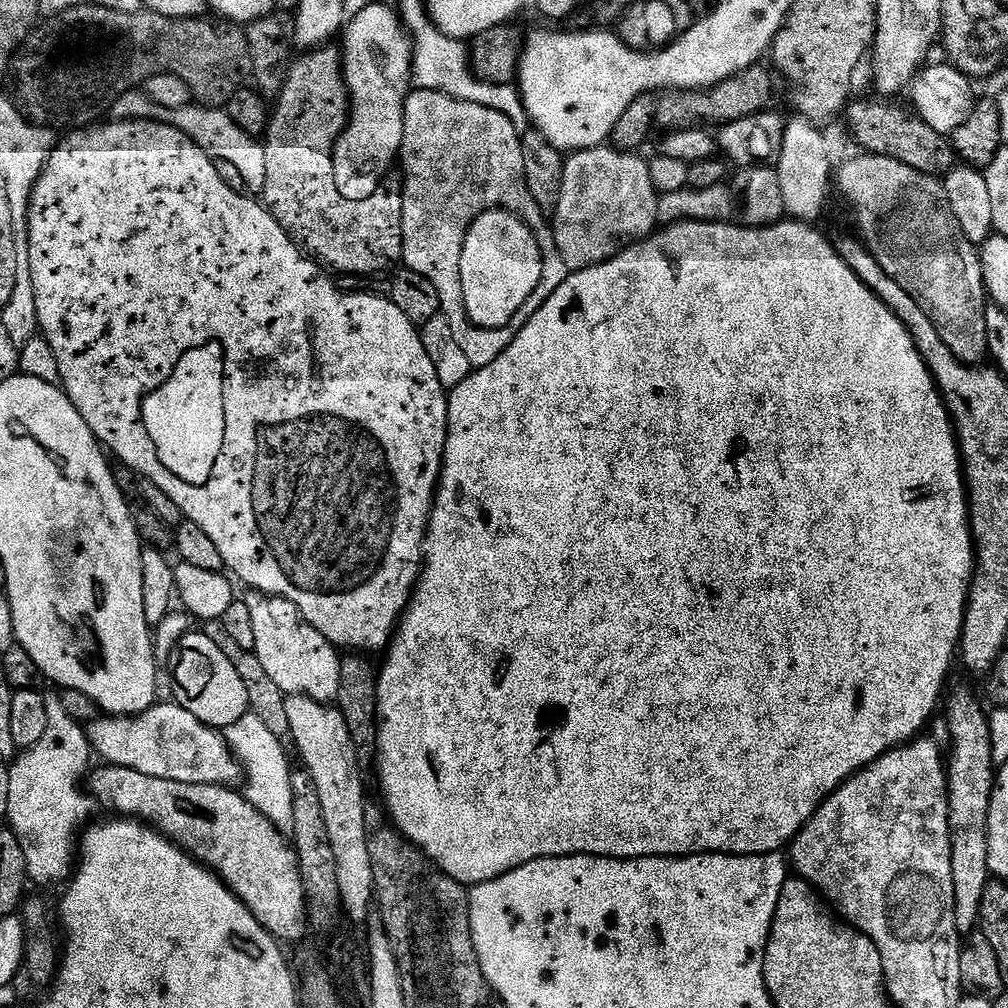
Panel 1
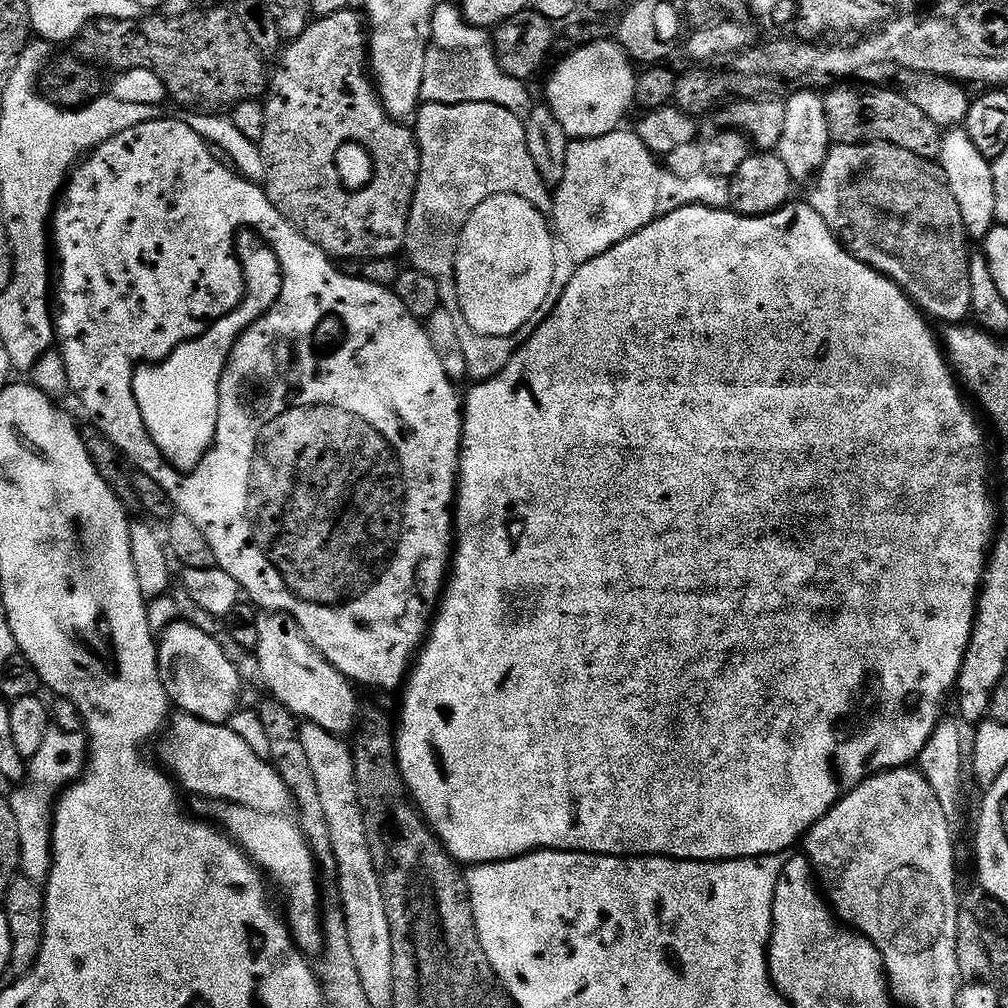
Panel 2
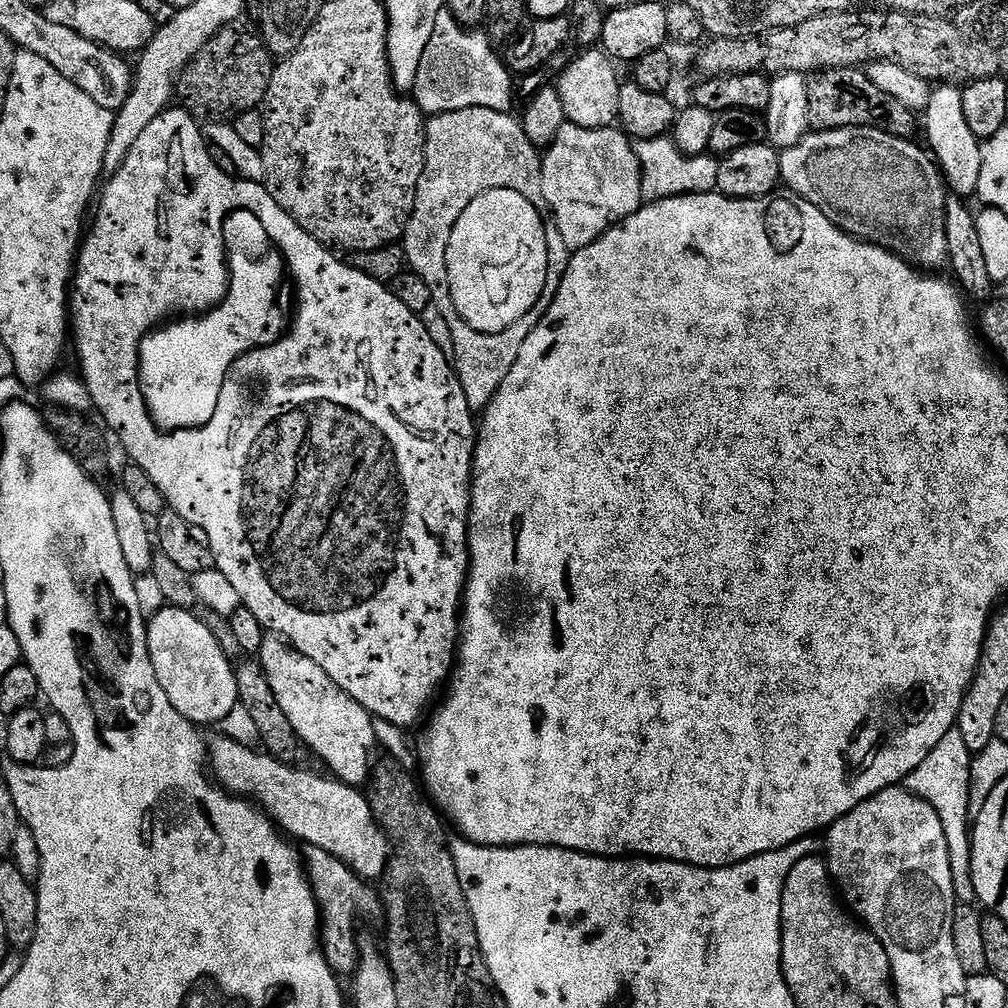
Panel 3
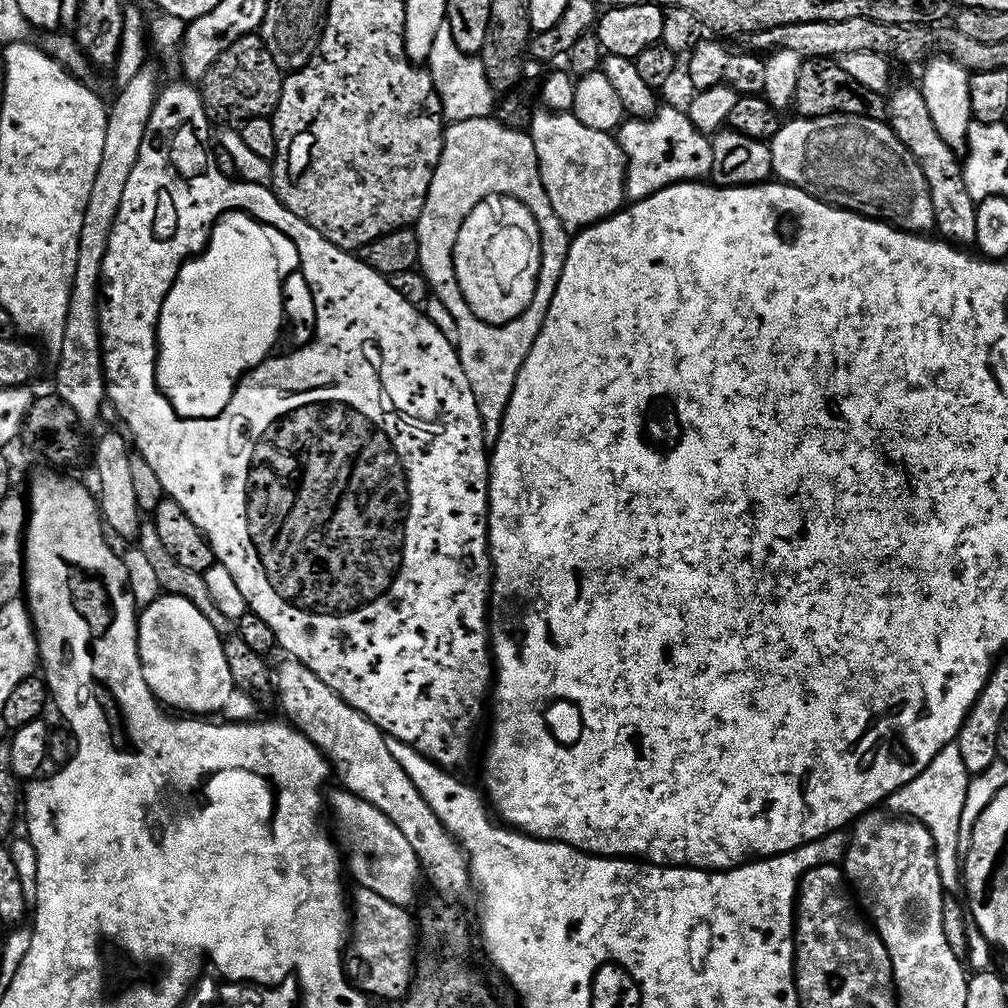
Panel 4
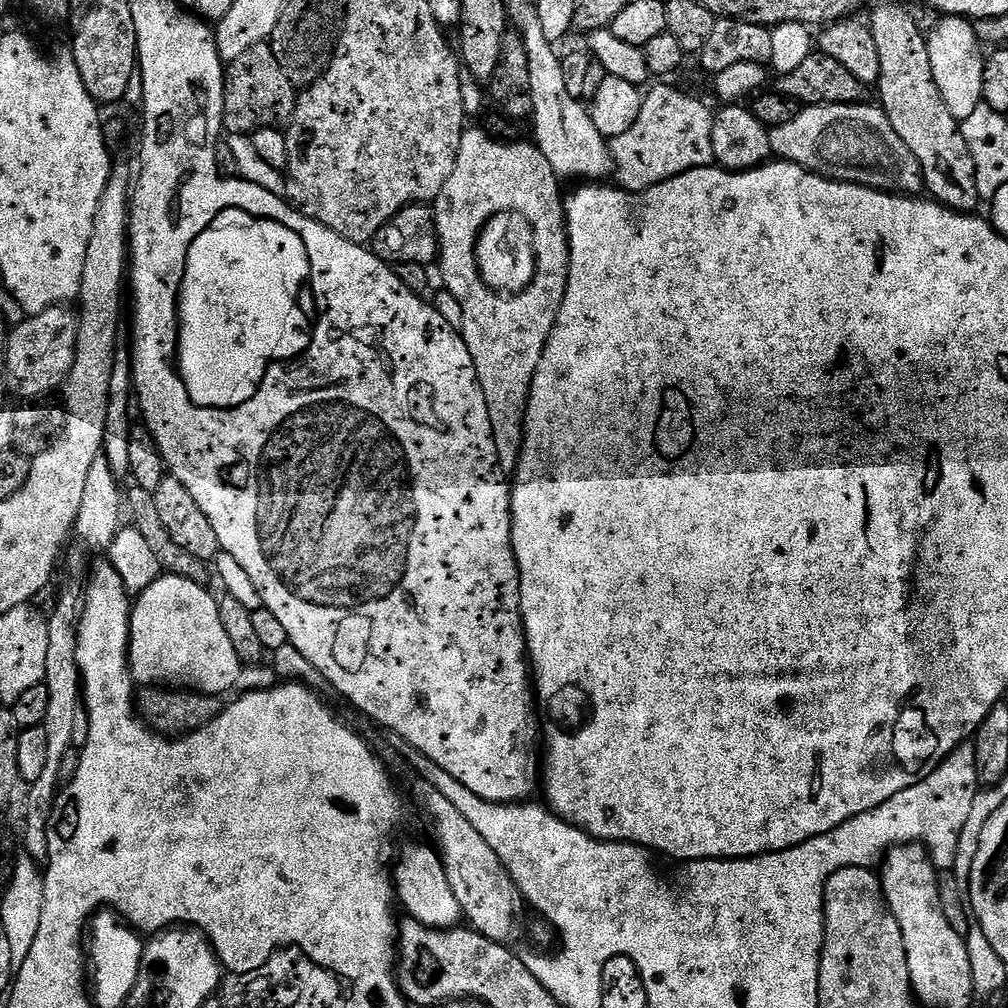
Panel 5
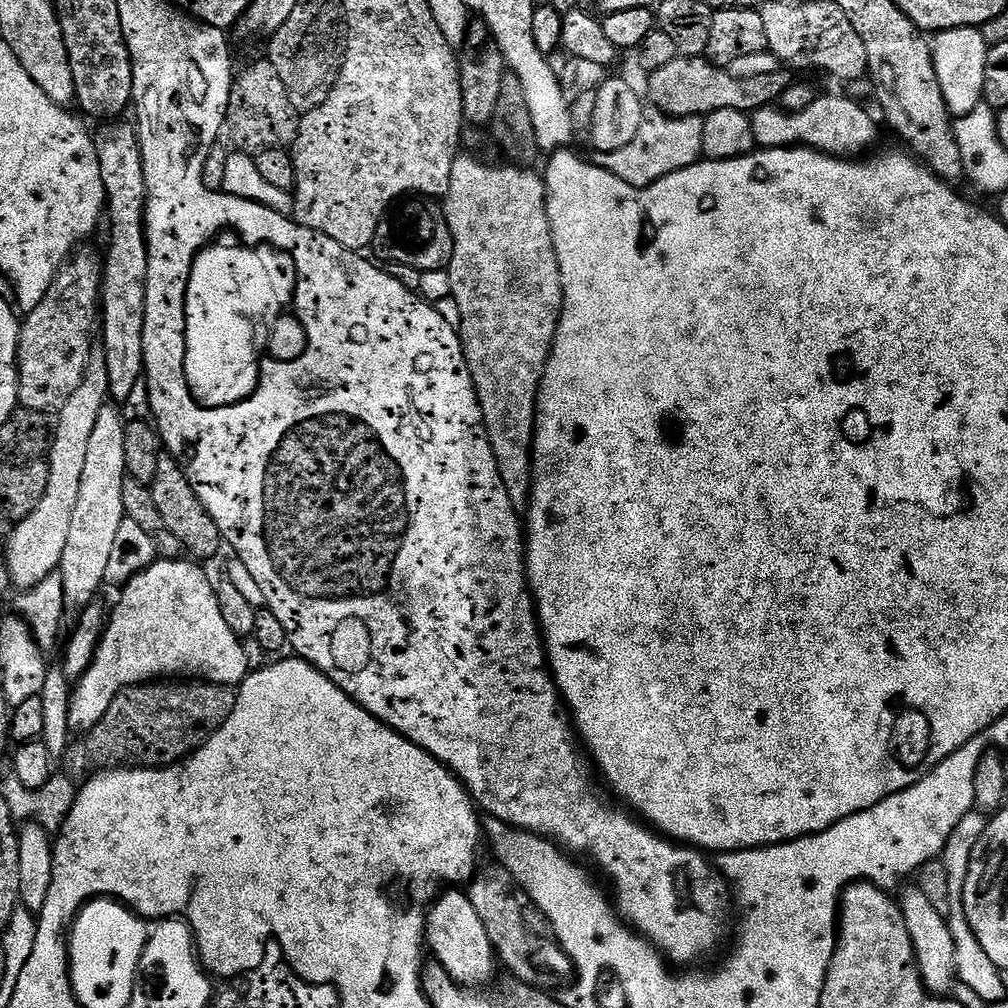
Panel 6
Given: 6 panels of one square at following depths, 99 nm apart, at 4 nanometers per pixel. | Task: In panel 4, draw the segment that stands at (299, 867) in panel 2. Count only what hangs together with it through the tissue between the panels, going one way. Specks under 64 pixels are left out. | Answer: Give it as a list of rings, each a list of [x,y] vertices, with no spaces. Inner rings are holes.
[[[357,887],[356,893],[351,893],[350,896],[350,939],[346,945],[346,975],[353,984],[356,985],[359,991],[367,994],[369,997],[381,996],[384,1000],[393,1000],[399,1002],[408,995],[412,989],[412,981],[414,979],[414,948],[412,952],[412,943],[417,943],[418,932],[414,927],[414,916],[407,908],[400,908],[394,902],[386,902],[386,898],[382,898],[382,894],[374,894],[374,890],[366,890],[365,888]]]

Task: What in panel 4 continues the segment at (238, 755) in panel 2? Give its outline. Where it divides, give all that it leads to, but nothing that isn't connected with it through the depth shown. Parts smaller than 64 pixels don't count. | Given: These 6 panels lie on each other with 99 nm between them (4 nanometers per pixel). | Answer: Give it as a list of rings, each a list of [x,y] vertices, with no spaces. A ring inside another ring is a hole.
[[[347,790],[331,793],[330,812],[336,819],[335,839],[346,857],[346,868],[357,881],[359,887],[374,890],[374,894],[382,894],[386,902],[394,902],[400,908],[411,909],[416,900],[416,891],[422,881],[422,867],[418,854],[408,841],[402,830],[382,814],[370,802]]]

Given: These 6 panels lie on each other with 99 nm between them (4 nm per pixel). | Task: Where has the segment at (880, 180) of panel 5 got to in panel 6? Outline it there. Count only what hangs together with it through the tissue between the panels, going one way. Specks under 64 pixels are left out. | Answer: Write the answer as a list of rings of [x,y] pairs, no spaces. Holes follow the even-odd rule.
[[[820,94],[801,113],[790,114],[778,106],[769,106],[759,108],[751,113],[751,117],[754,138],[761,149],[803,146],[826,156],[860,158],[865,155],[864,148],[870,147],[876,140],[876,124],[871,114],[848,96]]]

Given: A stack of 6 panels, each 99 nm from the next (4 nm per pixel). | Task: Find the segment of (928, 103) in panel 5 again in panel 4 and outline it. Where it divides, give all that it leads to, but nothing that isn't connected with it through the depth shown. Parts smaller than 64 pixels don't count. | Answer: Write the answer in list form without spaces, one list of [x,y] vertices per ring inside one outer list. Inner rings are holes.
[[[919,87],[896,90],[897,88],[887,97],[886,120],[891,124],[894,134],[898,134],[898,138],[910,150],[910,154],[914,154],[926,174],[930,198],[934,202],[935,231],[939,239],[945,242],[954,244],[961,250],[971,249],[978,238],[978,203],[970,198],[966,188],[961,157],[945,142],[942,134],[938,134],[938,126],[930,114],[930,106],[923,91]]]

